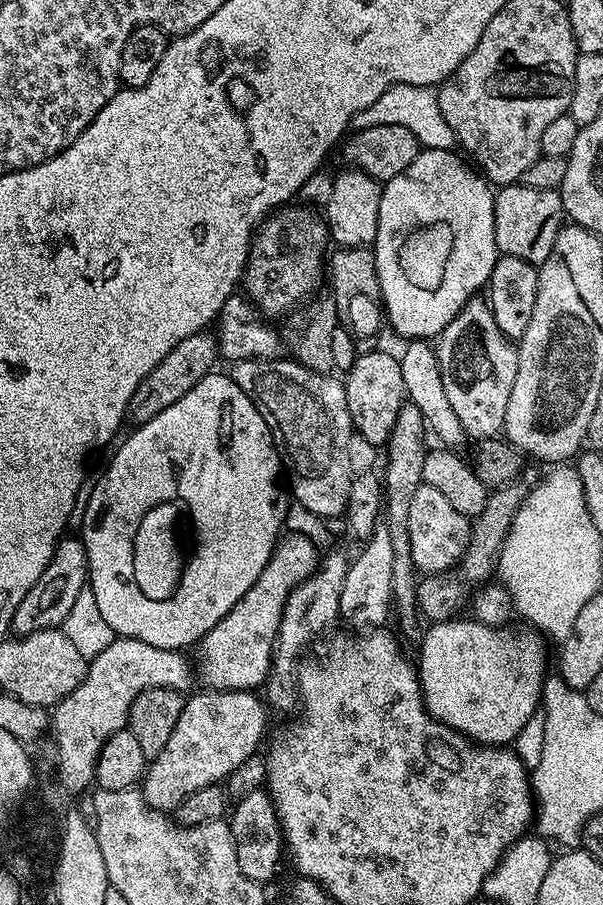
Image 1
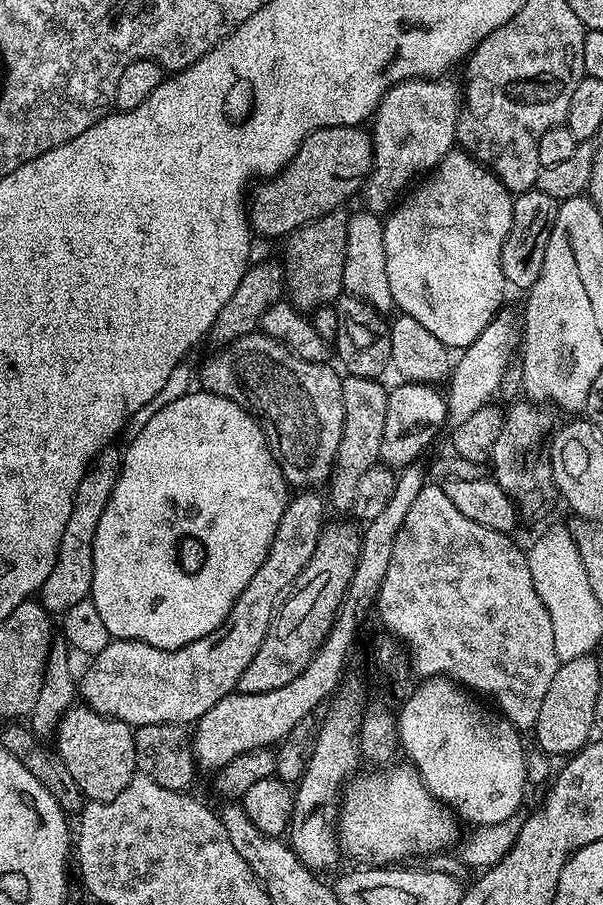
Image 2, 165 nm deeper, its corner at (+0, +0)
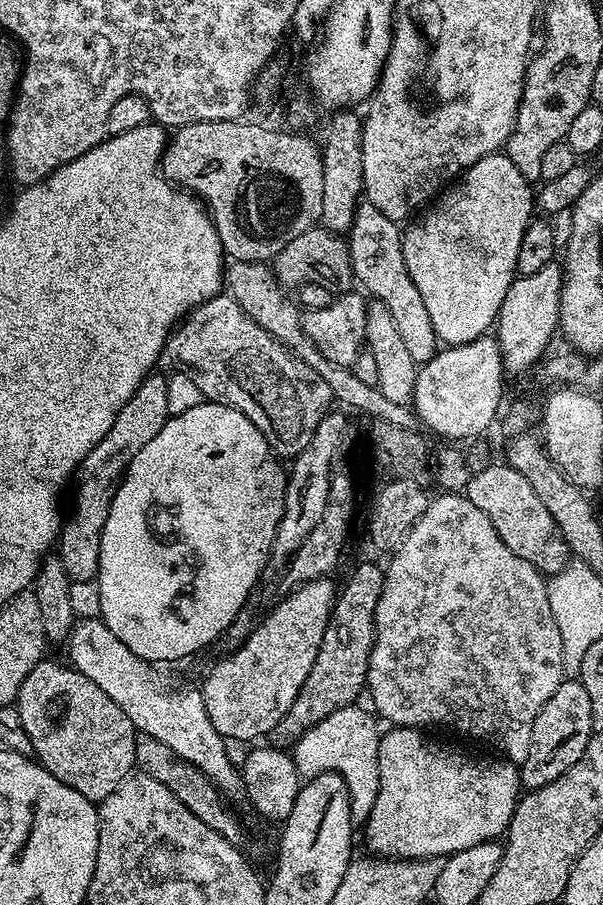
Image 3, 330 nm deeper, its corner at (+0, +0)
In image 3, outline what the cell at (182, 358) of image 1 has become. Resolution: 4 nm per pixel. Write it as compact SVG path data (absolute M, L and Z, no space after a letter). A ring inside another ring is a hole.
M321 226L307 228L298 238L286 242L282 250L272 257L270 267L278 283L285 289L296 290L301 284L326 286L334 294L343 294L353 287L352 263L343 235L328 232Z

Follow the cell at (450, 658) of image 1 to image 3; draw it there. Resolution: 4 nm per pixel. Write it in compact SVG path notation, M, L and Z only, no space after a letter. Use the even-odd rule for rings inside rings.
M393 726L378 747L380 789L369 818L362 825L364 844L372 851L369 853L376 858L398 860L429 860L431 856L447 858L470 846L503 837L512 823L516 802L522 795L520 769L510 760L495 759L475 760L456 748L447 748L431 740L419 728Z

